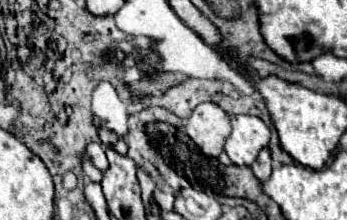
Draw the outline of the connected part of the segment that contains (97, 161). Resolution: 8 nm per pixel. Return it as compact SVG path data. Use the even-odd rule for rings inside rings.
M93 143L89 145L87 149L87 157L91 159L91 163L99 169L99 171L107 171L109 169L109 163L107 163L107 157L105 157L105 151L99 143Z

